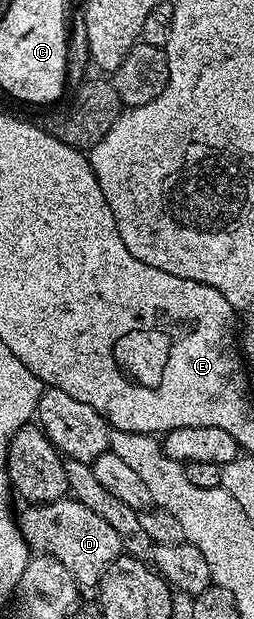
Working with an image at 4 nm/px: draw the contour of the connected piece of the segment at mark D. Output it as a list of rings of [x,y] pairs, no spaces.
[[[64,498],[48,504],[32,504],[24,509],[23,513],[18,513],[17,519],[28,548],[46,554],[65,566],[80,589],[94,589],[103,572],[124,551],[121,538],[109,522],[77,499]]]

